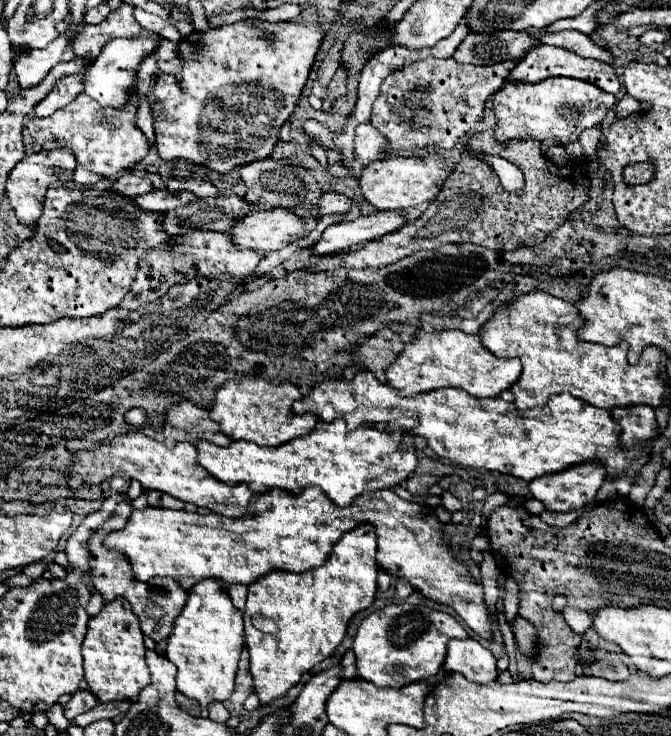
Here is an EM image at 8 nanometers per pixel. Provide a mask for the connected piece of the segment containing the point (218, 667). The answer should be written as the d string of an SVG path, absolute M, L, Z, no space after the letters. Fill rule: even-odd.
M211 578L189 590L187 604L175 620L173 634L167 638L165 658L177 666L177 688L183 696L201 704L201 717L208 718L211 702L223 702L233 694L239 654L243 650L243 612L239 612L225 588Z

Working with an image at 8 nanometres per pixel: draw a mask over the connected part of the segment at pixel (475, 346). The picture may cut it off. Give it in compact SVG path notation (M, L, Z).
M461 330L443 332L419 332L411 344L387 370L387 382L399 392L399 396L415 396L421 392L453 386L461 388L477 398L493 398L503 390L509 390L521 376L521 362L495 358L481 342L479 336L465 334Z

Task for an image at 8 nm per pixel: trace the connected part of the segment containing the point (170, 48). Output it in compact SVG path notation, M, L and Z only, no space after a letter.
M151 32L151 38L155 38L155 40L159 40L158 51L155 54L155 58L157 60L172 60L177 57L177 44L175 42L169 42L169 40L165 40L165 38L161 38L161 36L157 36L157 34L153 34Z

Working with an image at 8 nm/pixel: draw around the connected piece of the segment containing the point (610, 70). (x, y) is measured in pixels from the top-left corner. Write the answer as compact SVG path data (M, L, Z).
M539 44L535 46L521 62L515 64L515 68L511 70L511 74L507 76L507 80L523 80L523 82L541 82L545 78L551 78L551 76L567 76L567 78L577 78L577 80L585 80L585 82L591 82L595 84L597 88L605 90L605 92L611 92L611 94L617 94L619 88L621 88L621 82L619 82L619 76L615 72L613 66L605 64L605 62L599 62L599 60L591 60L591 58L581 58L565 48L557 48L557 46L547 46L547 44Z

